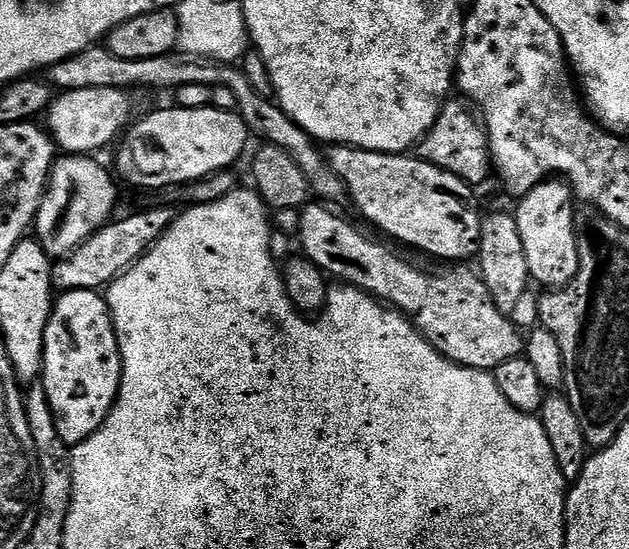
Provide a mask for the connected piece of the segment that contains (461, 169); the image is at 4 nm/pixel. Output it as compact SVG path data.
M445 101L438 120L418 144L418 154L424 161L458 176L469 187L480 186L487 180L488 174L490 178L492 166L492 156L488 152L488 134L478 121L477 115L463 101L452 101Z

